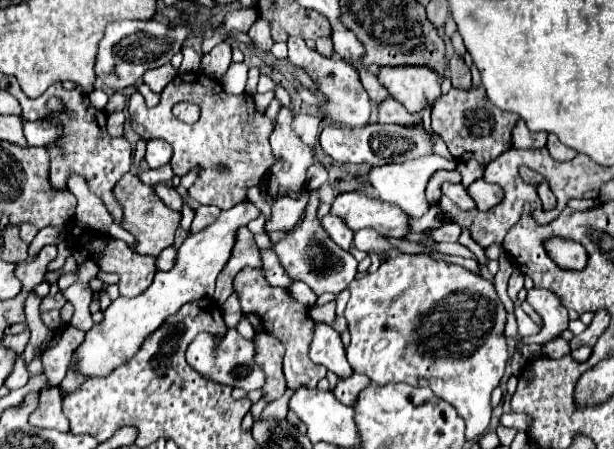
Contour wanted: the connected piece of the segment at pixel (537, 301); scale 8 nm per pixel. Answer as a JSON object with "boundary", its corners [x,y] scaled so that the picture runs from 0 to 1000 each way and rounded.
{"boundary":[[[863,644],[860,675],[883,706],[883,737],[870,751],[853,753],[853,759],[863,766],[889,768],[909,755],[912,742],[925,728],[925,693],[909,666],[909,657],[902,657],[893,644]]]}

